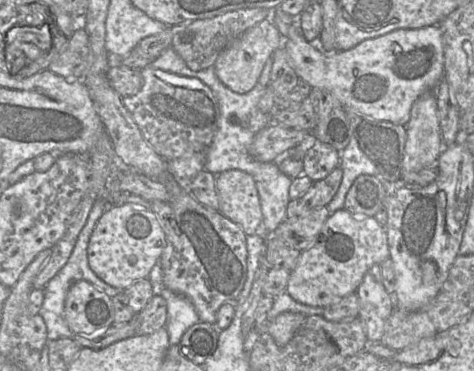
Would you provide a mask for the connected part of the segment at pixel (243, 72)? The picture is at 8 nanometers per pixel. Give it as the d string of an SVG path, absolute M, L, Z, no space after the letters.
M264 19L254 27L246 30L233 40L217 57L213 69L219 80L230 90L238 94L249 92L256 85L268 59L280 48L284 37L277 28Z

